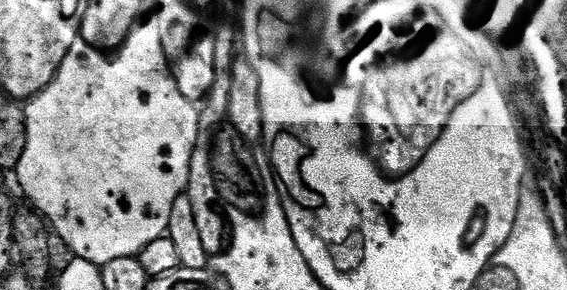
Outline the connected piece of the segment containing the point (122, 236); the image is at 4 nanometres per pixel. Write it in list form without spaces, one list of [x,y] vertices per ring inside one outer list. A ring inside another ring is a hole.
[[[157,18],[139,22],[127,37],[126,42],[113,53],[103,53],[99,48],[90,47],[81,41],[68,49],[68,57],[60,65],[56,77],[39,95],[33,96],[25,104],[26,144],[16,168],[18,183],[24,194],[30,198],[29,206],[37,211],[50,224],[53,234],[62,238],[62,243],[71,252],[73,258],[83,259],[98,267],[108,265],[108,261],[116,261],[116,257],[136,257],[144,249],[144,245],[152,245],[152,241],[163,238],[168,229],[168,217],[172,217],[172,205],[184,194],[188,185],[188,173],[192,165],[194,146],[198,144],[199,108],[186,100],[184,93],[174,80],[172,64],[166,58],[164,45],[160,41],[160,29]]]

